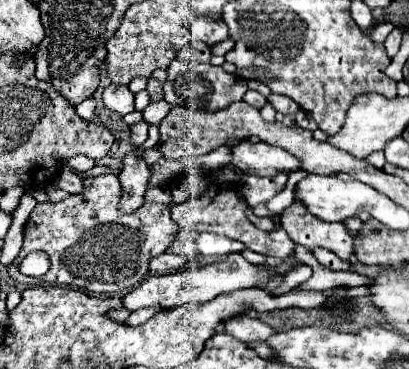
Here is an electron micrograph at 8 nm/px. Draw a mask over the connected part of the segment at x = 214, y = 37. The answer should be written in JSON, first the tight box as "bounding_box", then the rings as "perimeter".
{"bounding_box":[192,19,228,47],"perimeter":[[[196,19],[192,23],[192,33],[202,39],[208,47],[228,39],[228,27],[224,21],[212,21],[212,19]]]}

